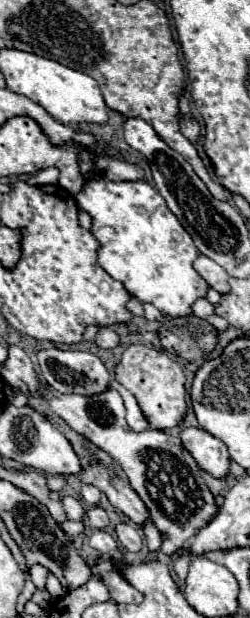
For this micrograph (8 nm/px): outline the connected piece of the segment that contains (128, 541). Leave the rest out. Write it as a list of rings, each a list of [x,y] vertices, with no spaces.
[[[121,522],[115,526],[115,532],[117,532],[117,540],[129,550],[129,552],[139,552],[141,546],[143,546],[143,538],[139,536],[137,528],[127,524],[127,522]]]

